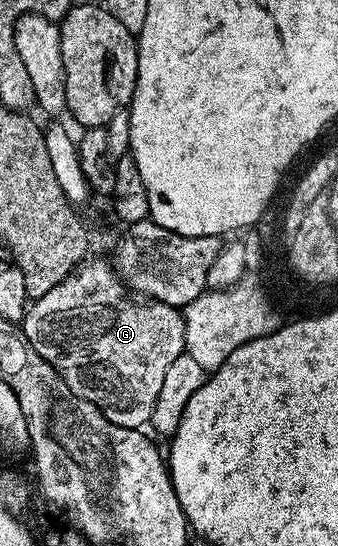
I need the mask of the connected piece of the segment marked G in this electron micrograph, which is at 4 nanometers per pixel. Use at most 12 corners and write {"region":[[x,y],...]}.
{"region":[[109,261],[29,303],[22,336],[111,424],[143,429],[184,313]]}

